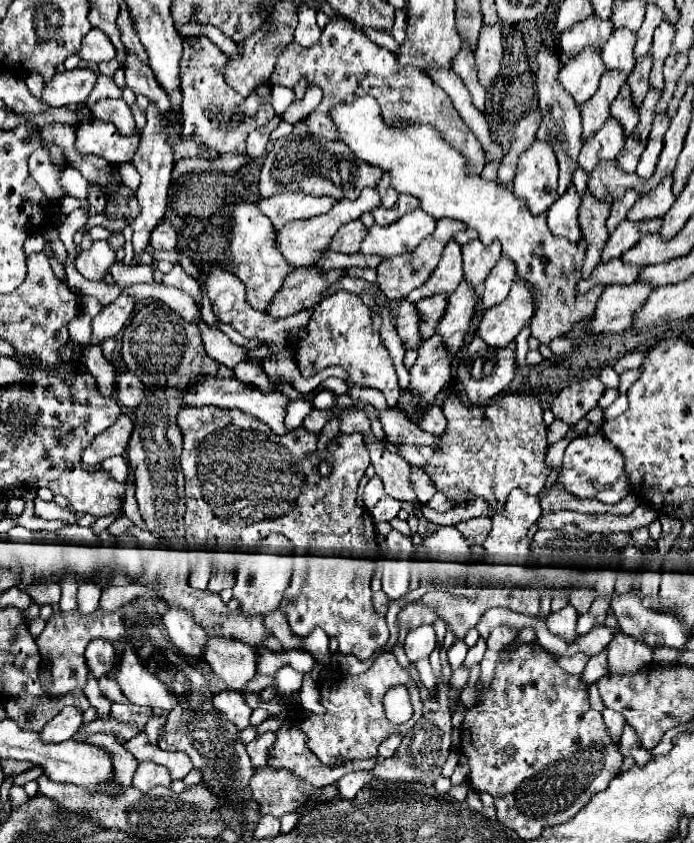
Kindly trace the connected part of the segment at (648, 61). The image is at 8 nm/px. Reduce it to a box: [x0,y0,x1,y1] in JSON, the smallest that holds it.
[628,55,652,105]

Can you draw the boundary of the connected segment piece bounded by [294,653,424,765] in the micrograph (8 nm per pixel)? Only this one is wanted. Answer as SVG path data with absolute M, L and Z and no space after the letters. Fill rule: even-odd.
M386 653L378 655L374 665L366 673L362 673L358 677L354 677L354 675L340 675L338 685L332 685L332 679L324 681L320 685L320 695L322 695L322 705L326 707L324 715L310 715L308 717L302 711L296 711L294 717L296 717L298 727L302 727L302 731L308 733L310 751L324 765L332 765L338 759L354 761L354 759L374 757L374 751L378 749L378 745L386 737L390 737L392 733L398 733L398 735L404 737L414 727L414 723L422 717L422 713L424 713L424 705L420 701L420 693L418 693L416 683L410 679L408 671L398 665L398 661L394 657L386 659ZM394 685L406 685L406 689L410 691L410 697L412 697L414 715L404 725L392 725L386 719L386 715L384 715L382 697Z

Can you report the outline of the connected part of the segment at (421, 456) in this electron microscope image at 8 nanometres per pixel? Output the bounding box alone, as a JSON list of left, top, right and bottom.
[396,445,432,467]

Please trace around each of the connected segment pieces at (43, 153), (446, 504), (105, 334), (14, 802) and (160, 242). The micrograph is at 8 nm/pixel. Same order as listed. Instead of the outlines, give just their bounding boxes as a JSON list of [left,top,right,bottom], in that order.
[[28,147,64,201],[426,493,452,513],[90,295,134,345],[10,785,28,807],[150,221,176,249]]

